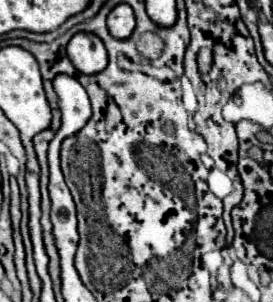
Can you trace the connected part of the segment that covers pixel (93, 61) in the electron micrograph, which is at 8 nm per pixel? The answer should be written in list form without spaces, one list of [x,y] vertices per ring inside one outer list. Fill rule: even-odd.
[[[76,33],[68,43],[68,57],[80,73],[100,73],[108,63],[104,43],[94,33]]]

